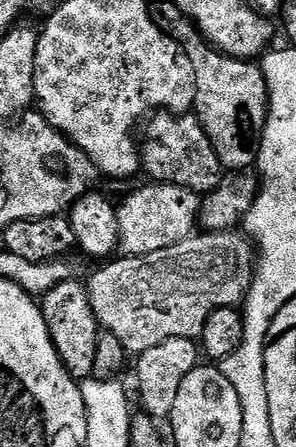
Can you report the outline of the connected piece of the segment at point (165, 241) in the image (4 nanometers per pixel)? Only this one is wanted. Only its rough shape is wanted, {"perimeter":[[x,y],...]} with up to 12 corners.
{"perimeter":[[152,182],[116,208],[120,250],[162,252],[197,233],[201,195]]}

